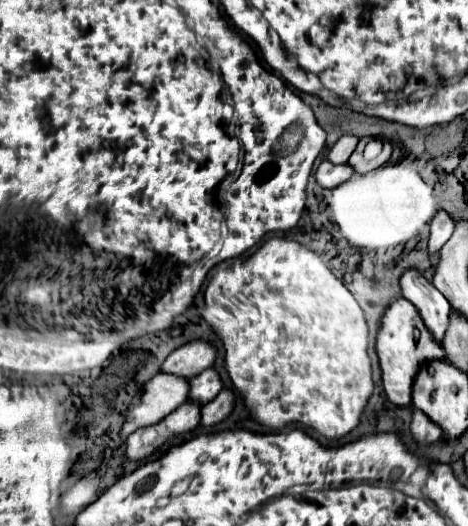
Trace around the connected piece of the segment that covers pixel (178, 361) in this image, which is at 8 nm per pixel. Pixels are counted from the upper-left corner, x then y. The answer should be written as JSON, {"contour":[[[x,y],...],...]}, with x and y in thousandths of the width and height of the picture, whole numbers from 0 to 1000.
{"contour":[[[417,644],[395,652],[391,660],[374,663],[348,690],[344,705],[361,705],[374,713],[395,713],[395,717],[417,717],[434,702],[451,698],[464,683],[464,663],[438,648],[438,644]]]}

